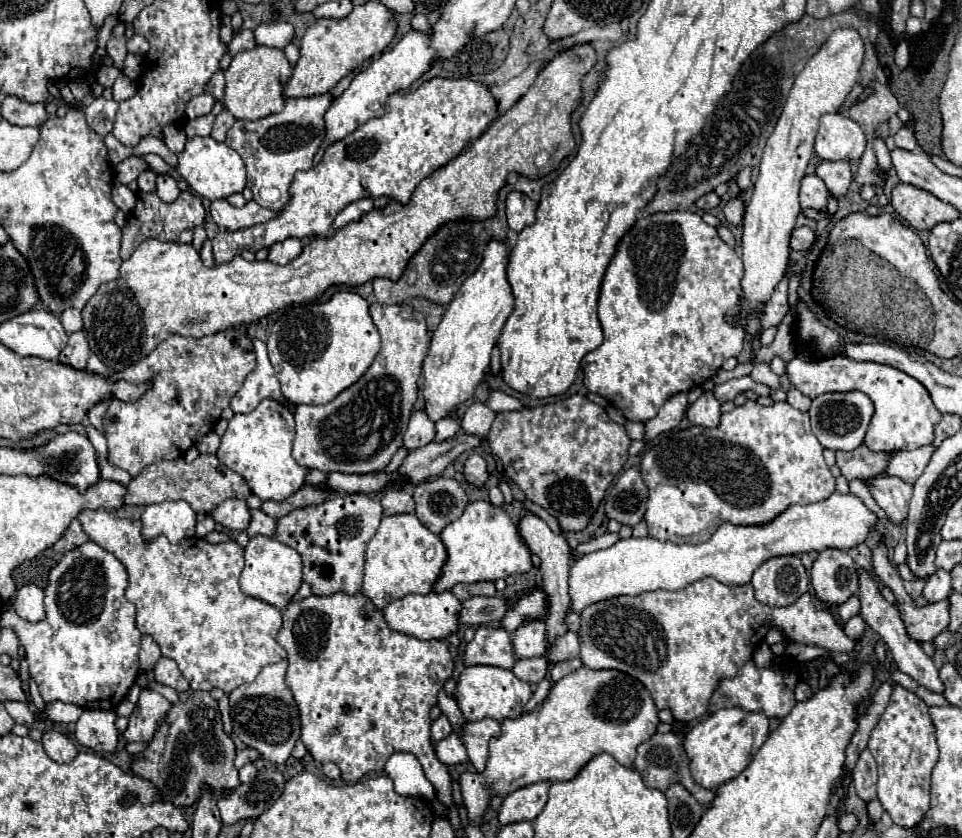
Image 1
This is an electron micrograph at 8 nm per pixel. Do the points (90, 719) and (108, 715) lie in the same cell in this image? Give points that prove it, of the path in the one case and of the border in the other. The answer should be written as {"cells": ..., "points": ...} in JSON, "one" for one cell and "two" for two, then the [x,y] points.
{"cells":"one","points":[[99,723]]}

